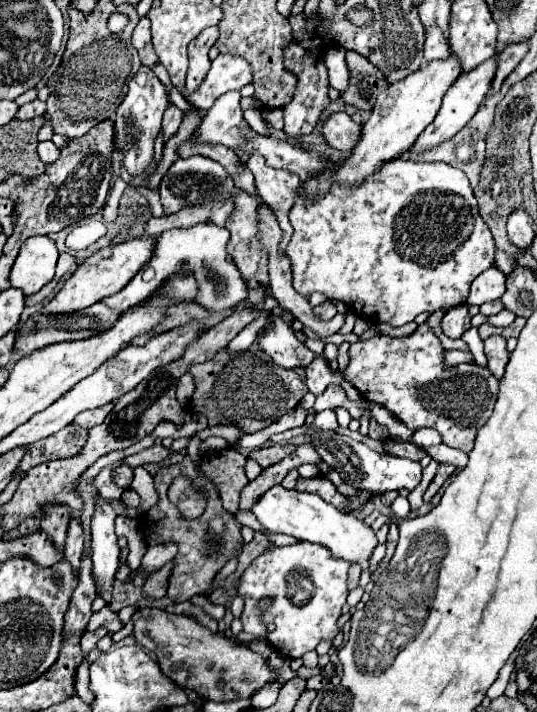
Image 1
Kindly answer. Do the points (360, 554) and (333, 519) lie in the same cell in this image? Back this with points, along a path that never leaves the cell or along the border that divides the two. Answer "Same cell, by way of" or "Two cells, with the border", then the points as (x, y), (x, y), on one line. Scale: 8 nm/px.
Same cell, by way of (343, 538)

